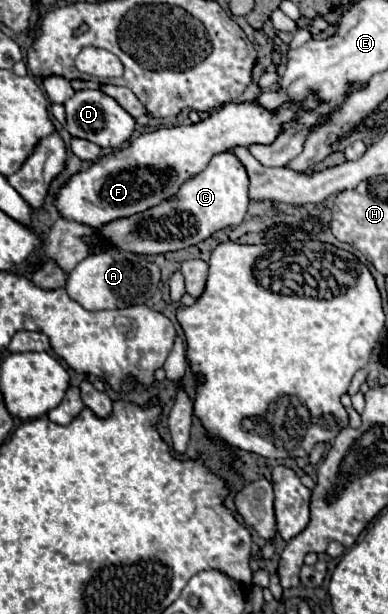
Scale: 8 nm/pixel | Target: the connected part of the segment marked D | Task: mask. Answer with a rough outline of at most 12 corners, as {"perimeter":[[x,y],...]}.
{"perimeter":[[76,91],[66,107],[72,137],[120,147],[134,119],[102,91]]}

